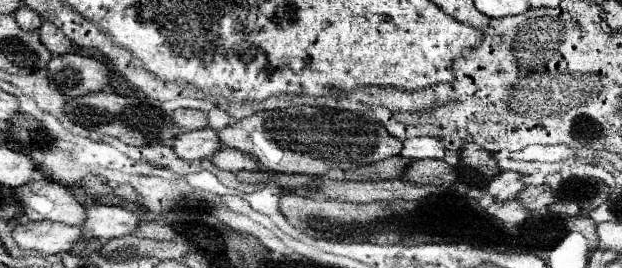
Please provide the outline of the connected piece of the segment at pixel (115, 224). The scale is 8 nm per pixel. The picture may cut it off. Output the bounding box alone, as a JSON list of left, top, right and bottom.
[82,204,138,238]

